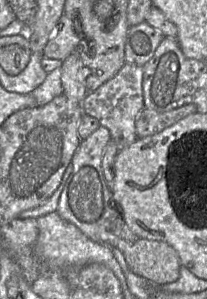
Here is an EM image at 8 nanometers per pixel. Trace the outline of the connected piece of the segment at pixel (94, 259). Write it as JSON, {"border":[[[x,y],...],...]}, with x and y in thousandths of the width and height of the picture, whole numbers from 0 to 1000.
{"border":[[[275,706],[193,722],[179,732],[184,796],[174,846],[213,873],[271,886],[415,890],[478,880],[527,896],[580,946],[618,946],[614,923],[556,863],[531,823],[444,803],[386,766],[309,736]]]}

